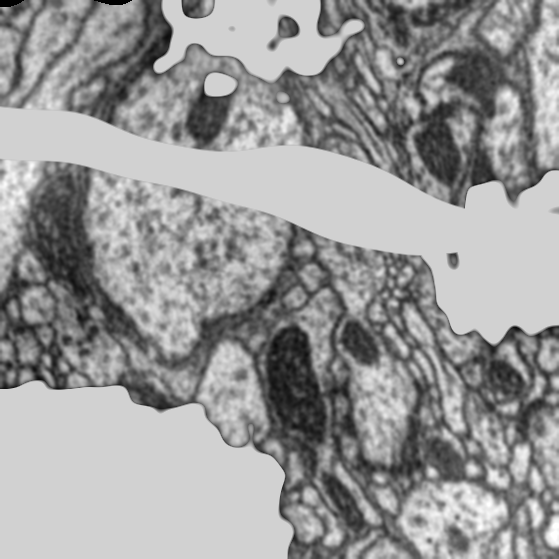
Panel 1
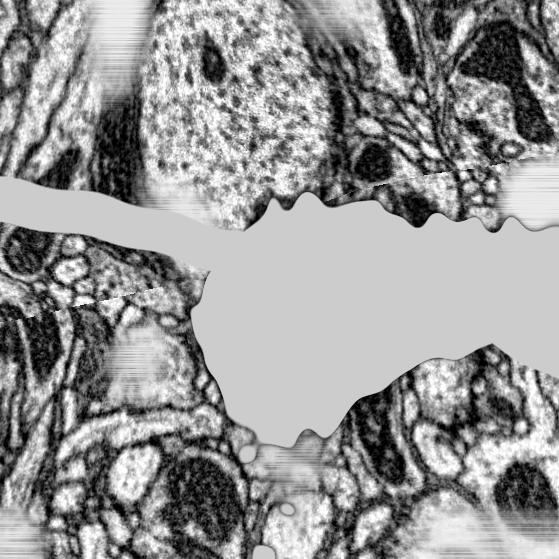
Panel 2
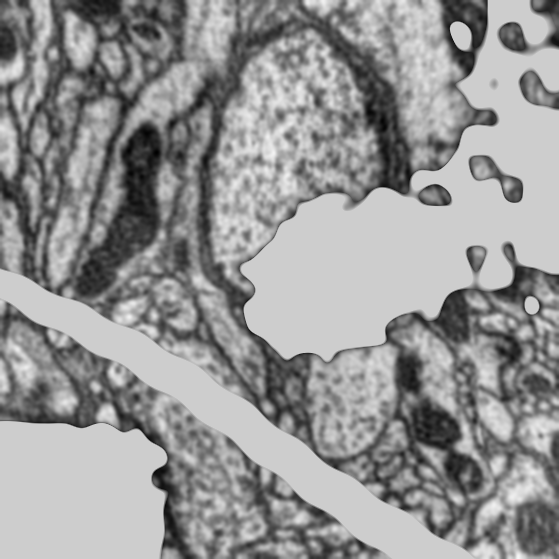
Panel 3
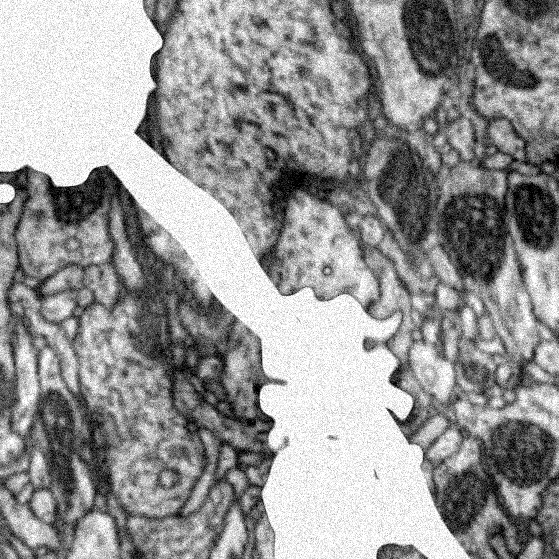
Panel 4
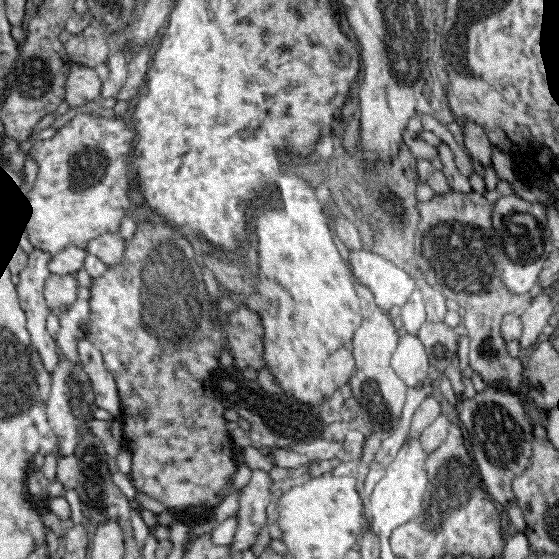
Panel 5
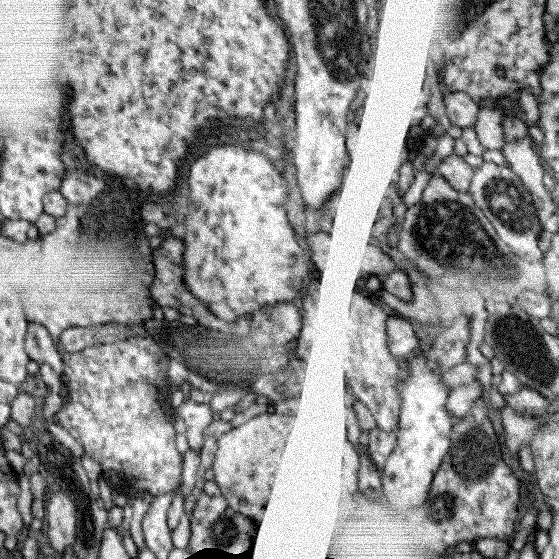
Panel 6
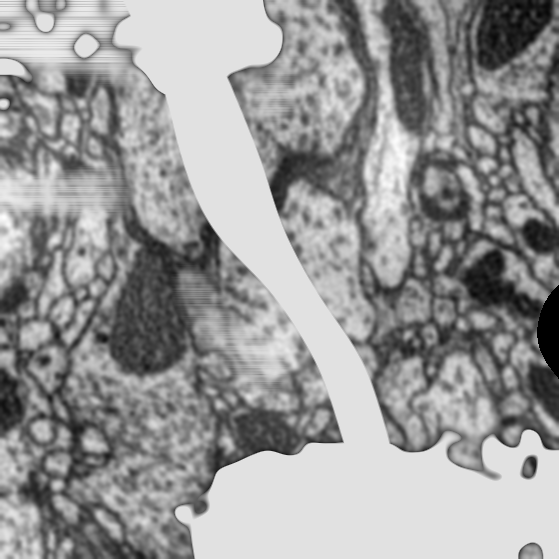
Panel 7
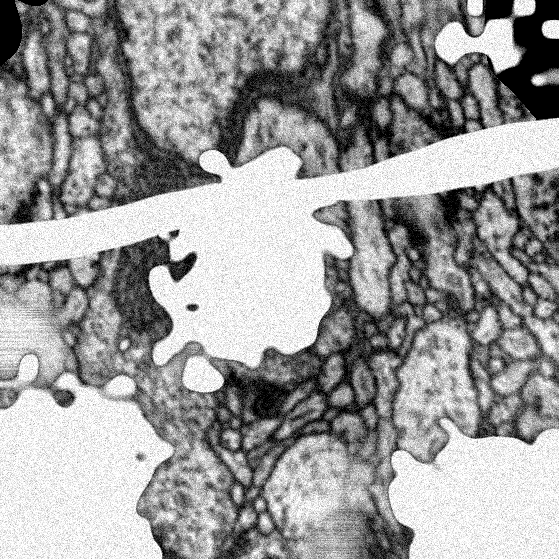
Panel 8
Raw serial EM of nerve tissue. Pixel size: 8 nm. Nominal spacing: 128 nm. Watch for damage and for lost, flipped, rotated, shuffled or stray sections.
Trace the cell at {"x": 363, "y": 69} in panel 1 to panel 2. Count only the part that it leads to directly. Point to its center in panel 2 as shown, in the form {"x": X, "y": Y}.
{"x": 421, "y": 98}

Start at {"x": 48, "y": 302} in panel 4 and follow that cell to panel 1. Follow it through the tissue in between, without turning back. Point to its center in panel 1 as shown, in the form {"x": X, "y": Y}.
{"x": 38, "y": 305}

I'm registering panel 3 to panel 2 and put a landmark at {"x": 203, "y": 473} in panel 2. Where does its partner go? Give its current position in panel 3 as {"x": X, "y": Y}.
{"x": 251, "y": 554}

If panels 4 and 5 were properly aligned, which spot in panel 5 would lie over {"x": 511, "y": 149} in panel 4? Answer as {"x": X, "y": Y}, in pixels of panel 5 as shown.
{"x": 501, "y": 177}

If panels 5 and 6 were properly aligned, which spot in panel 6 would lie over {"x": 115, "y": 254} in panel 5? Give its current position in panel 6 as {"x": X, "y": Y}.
{"x": 60, "y": 214}

